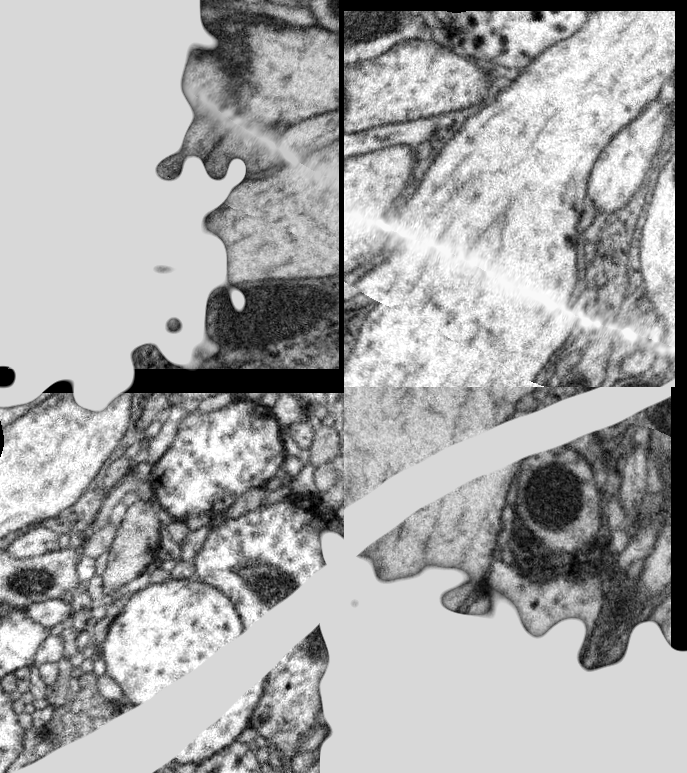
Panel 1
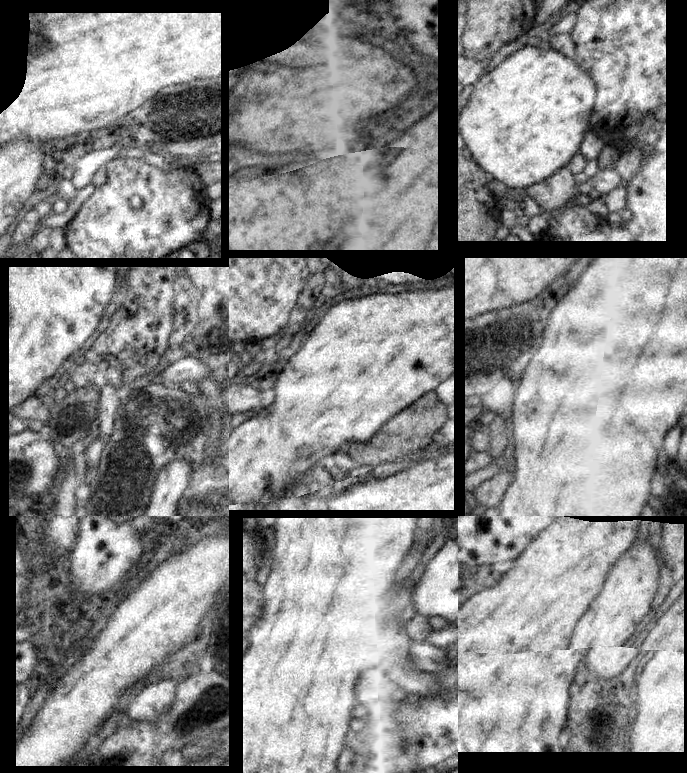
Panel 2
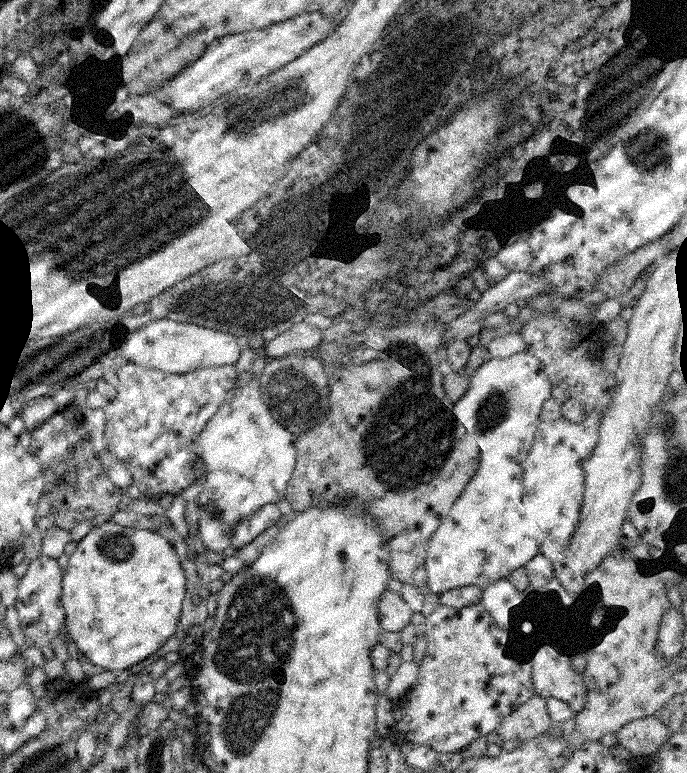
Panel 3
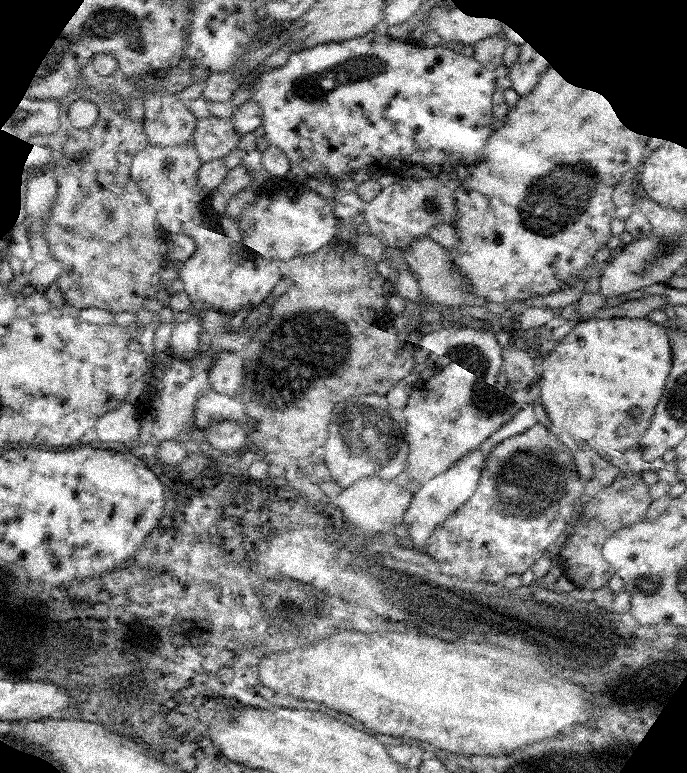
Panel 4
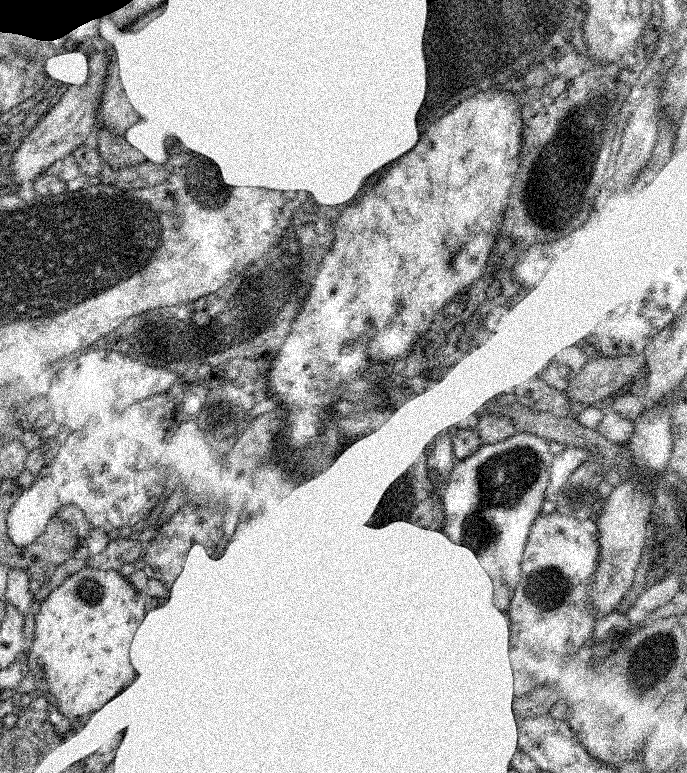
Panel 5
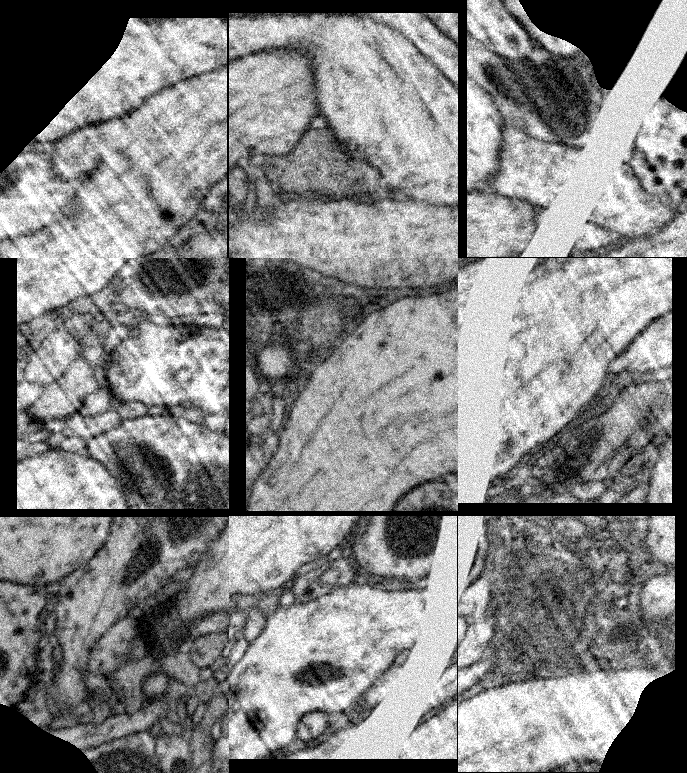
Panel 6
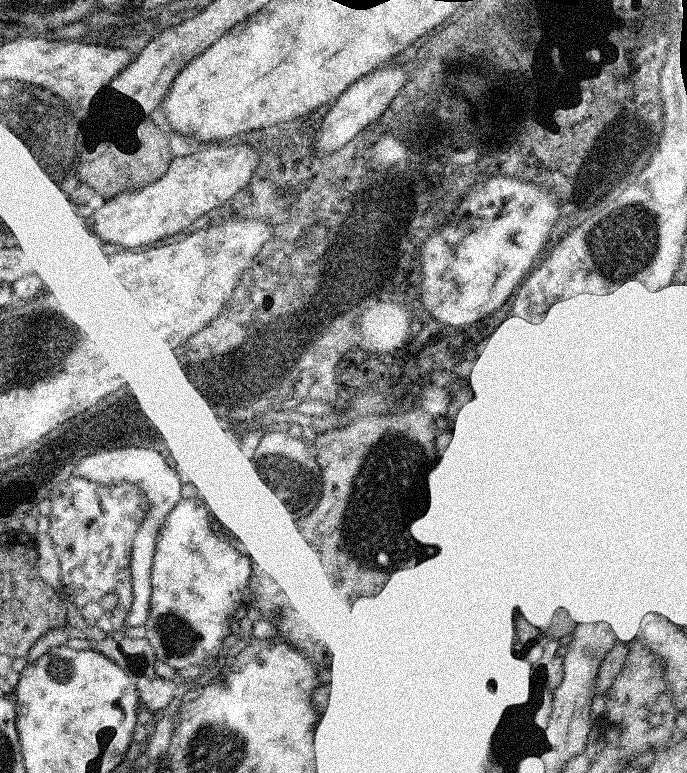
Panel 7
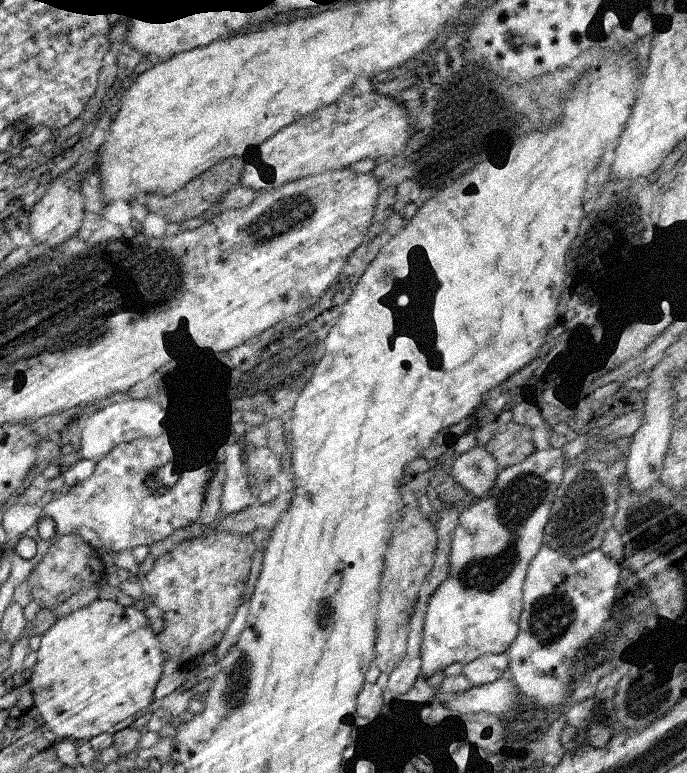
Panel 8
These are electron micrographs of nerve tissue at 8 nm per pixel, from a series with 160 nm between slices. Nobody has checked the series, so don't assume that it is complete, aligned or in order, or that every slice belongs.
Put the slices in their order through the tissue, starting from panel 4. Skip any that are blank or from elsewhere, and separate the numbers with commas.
4, 7, 3, 5, 8, 2, 1, 6

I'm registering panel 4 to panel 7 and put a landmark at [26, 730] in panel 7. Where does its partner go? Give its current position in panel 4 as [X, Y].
[642, 393]

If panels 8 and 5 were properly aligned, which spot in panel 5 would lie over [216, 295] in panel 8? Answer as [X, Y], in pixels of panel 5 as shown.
[177, 255]

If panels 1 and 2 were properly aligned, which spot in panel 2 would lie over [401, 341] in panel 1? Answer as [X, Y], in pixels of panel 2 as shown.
[578, 338]

